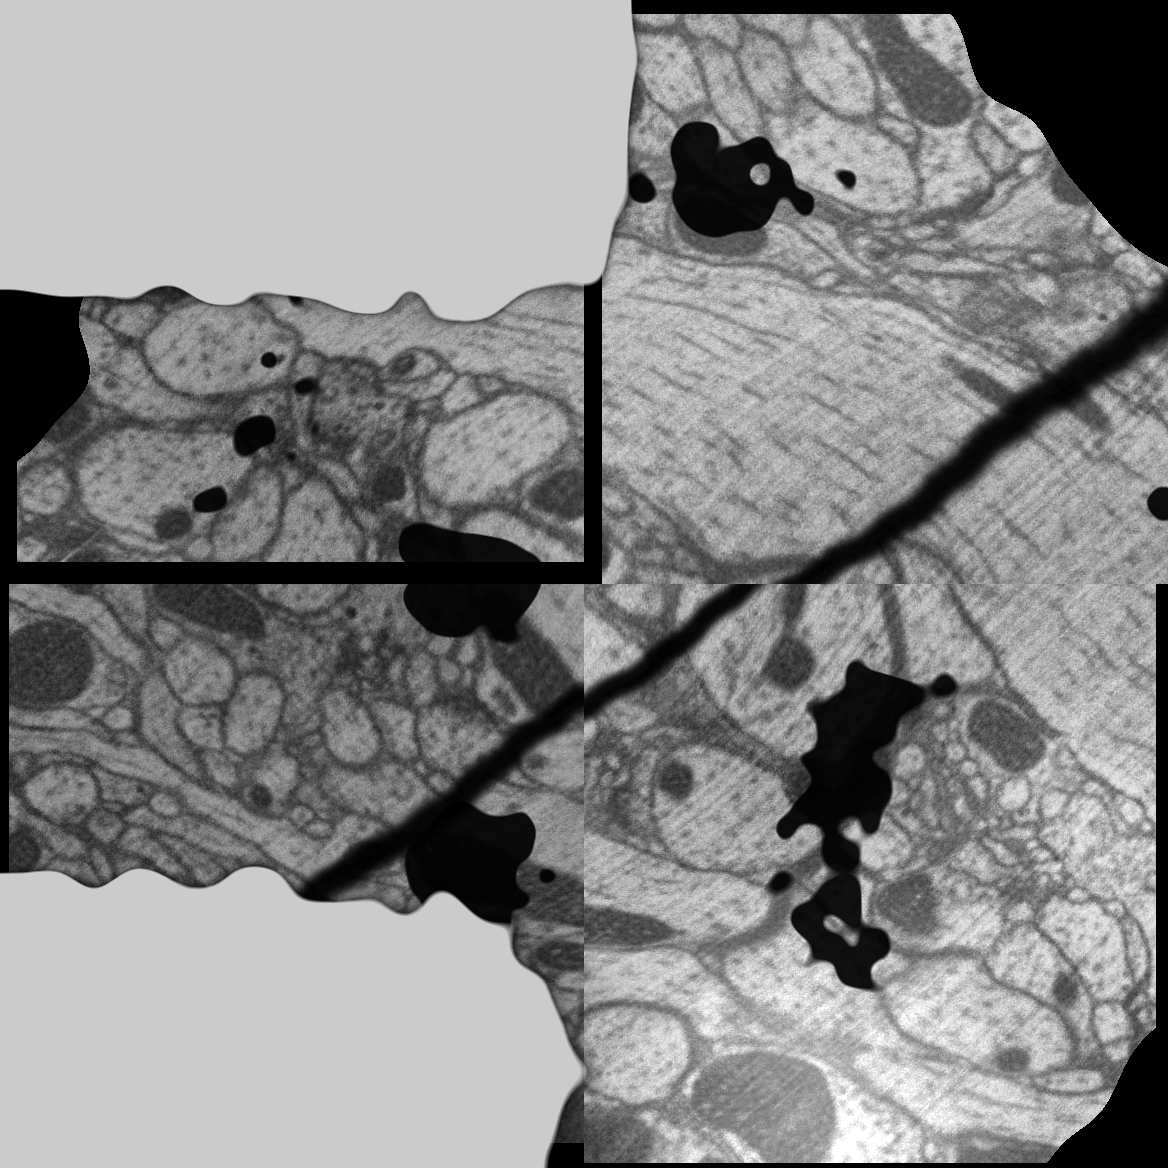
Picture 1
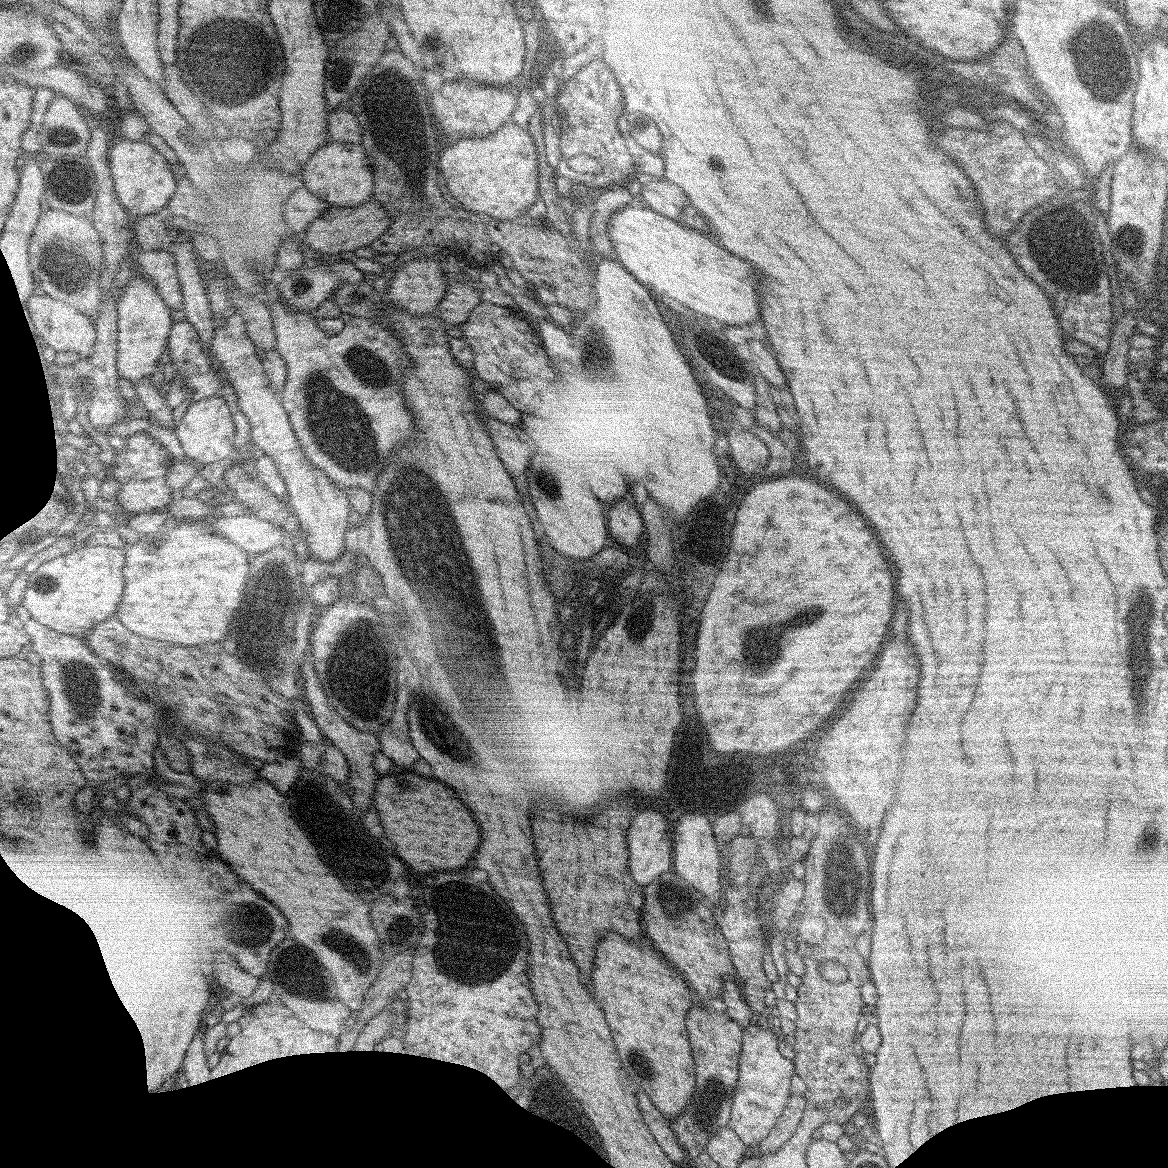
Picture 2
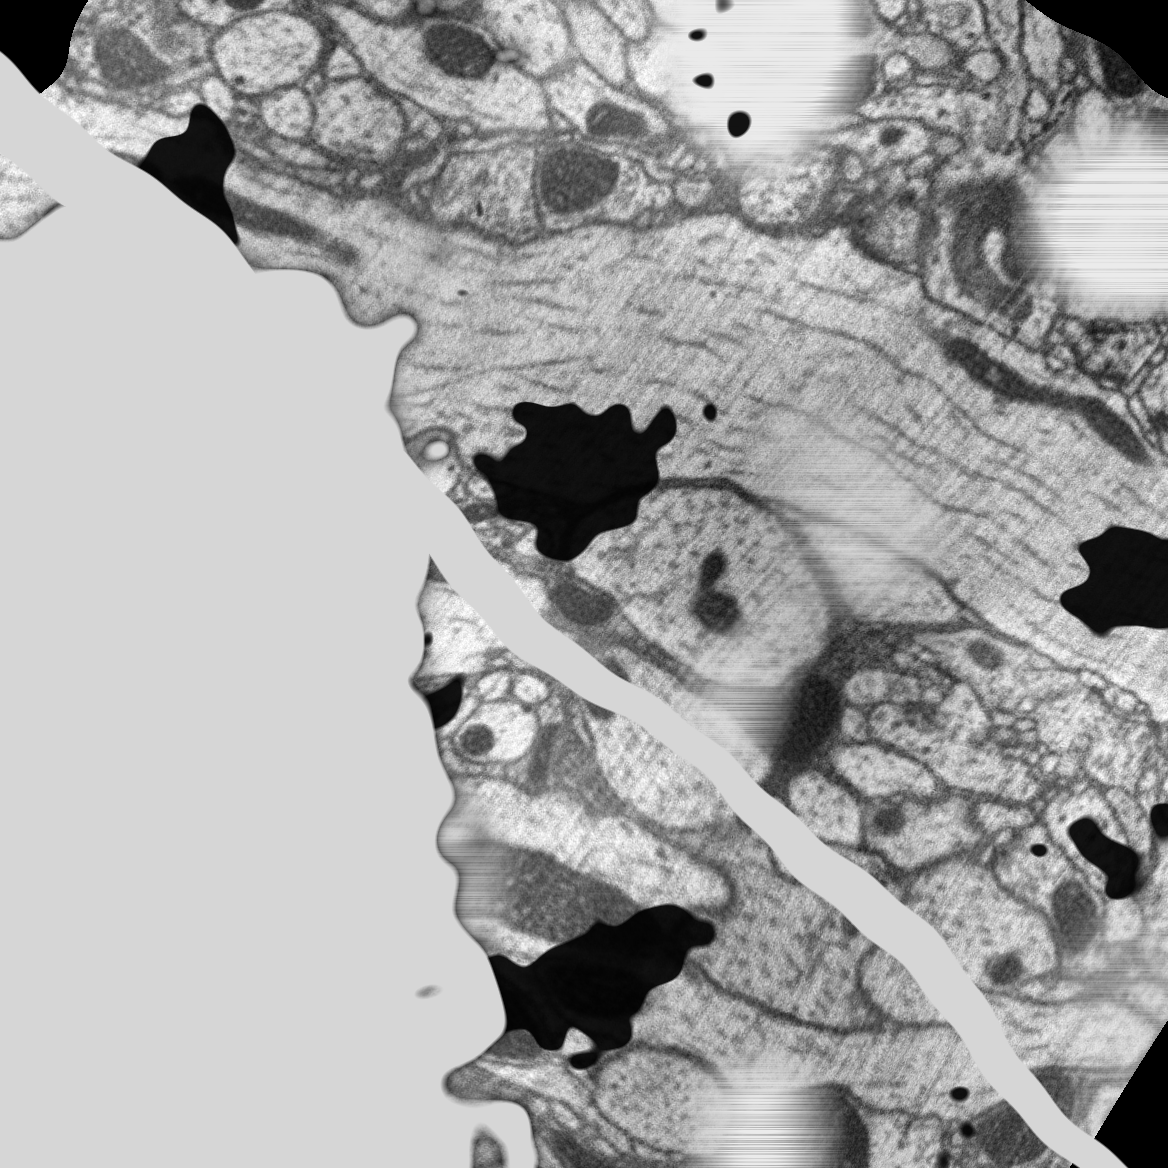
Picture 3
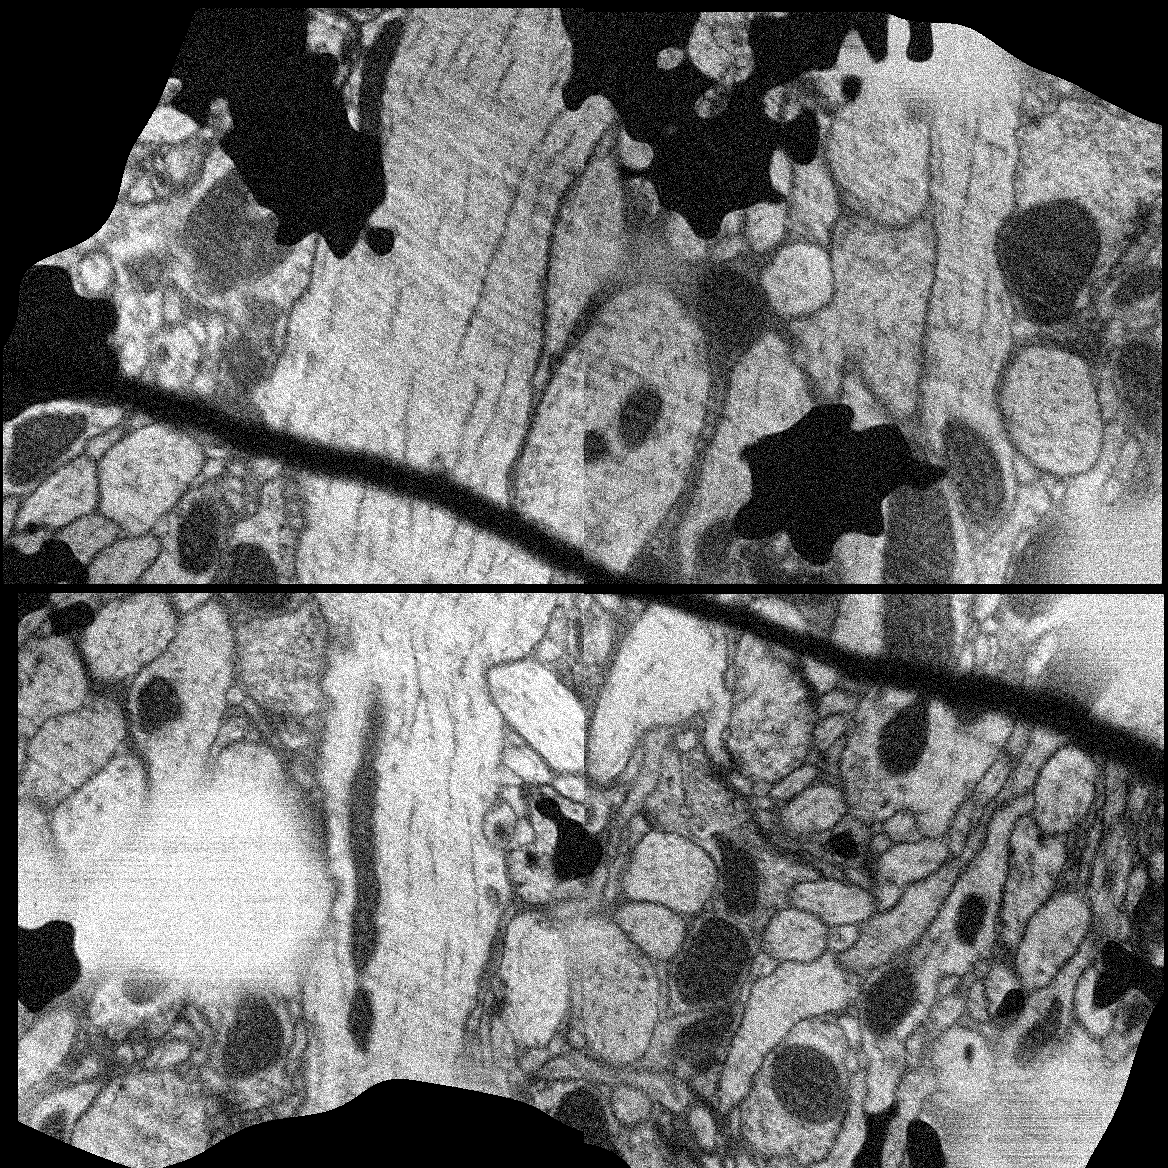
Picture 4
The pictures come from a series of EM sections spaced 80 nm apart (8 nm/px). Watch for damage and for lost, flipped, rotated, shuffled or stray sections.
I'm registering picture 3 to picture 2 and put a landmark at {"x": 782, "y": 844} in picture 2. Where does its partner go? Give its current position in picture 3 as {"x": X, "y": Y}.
{"x": 907, "y": 679}

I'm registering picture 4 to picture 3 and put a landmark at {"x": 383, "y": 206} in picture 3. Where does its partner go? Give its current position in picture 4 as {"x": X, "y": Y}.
{"x": 312, "y": 757}

